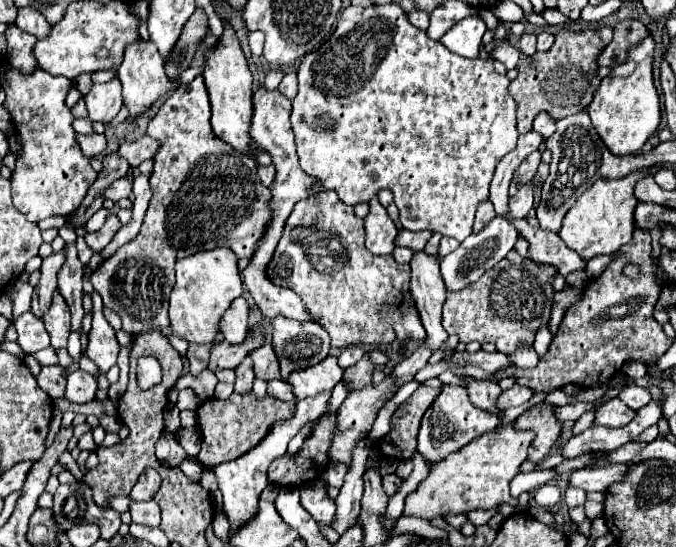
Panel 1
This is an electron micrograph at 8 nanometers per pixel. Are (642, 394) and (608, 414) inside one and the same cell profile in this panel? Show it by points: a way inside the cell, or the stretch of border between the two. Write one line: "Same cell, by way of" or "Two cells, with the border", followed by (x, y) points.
Two cells, with the border (618, 398), (621, 398), (622, 402), (625, 402), (630, 408), (632, 408), (632, 410), (636, 411)

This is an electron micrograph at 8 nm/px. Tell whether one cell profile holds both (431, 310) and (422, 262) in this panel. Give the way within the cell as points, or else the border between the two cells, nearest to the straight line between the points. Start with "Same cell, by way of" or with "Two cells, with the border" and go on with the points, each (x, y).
Same cell, by way of (427, 301)

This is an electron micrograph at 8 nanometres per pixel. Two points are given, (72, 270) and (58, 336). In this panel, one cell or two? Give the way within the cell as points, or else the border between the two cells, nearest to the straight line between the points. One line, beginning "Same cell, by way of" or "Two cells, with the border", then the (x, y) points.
Two cells, with the border (57, 291), (62, 295), (62, 298), (66, 301), (66, 304), (69, 306), (69, 309), (71, 310), (71, 331)

